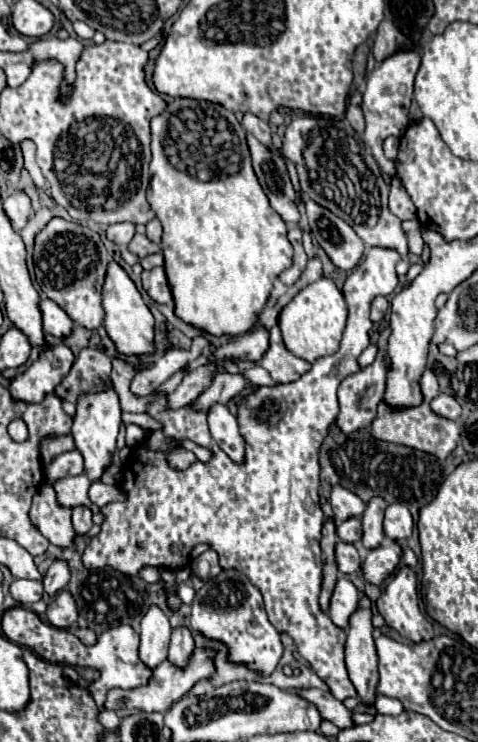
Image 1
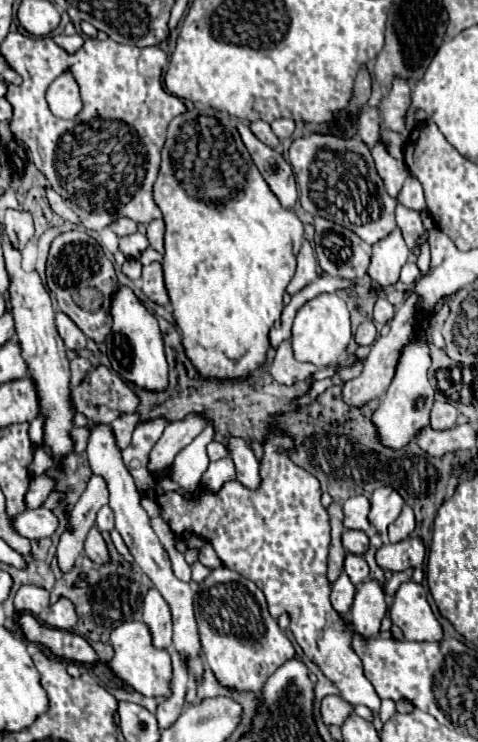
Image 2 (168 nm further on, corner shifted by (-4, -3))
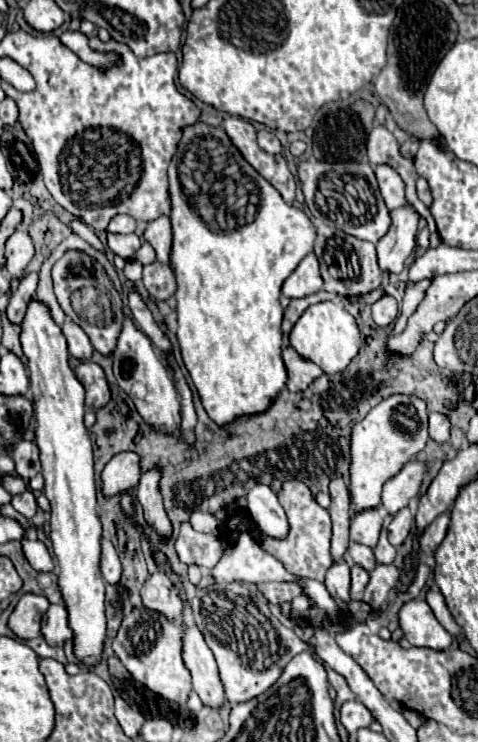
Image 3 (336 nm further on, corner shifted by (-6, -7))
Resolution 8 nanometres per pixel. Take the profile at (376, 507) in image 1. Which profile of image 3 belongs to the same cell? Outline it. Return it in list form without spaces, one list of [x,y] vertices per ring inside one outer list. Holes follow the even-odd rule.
[[[420,460],[408,462],[394,478],[390,478],[384,484],[382,506],[390,514],[396,514],[400,508],[408,506],[408,502],[418,496],[426,472],[428,472],[426,462],[420,462]]]

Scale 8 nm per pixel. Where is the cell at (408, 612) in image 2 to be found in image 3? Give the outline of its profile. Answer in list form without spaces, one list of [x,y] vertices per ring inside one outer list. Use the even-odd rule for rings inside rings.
[[[410,600],[400,610],[400,628],[408,642],[416,648],[430,648],[430,650],[448,650],[452,644],[452,634],[444,630],[444,626],[432,614],[432,608],[426,600]]]

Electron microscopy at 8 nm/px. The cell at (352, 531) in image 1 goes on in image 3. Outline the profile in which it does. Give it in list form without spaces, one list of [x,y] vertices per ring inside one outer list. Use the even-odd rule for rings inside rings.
[[[352,542],[350,548],[348,548],[348,554],[350,554],[350,558],[354,560],[354,564],[358,564],[360,568],[364,568],[364,570],[368,570],[368,572],[374,570],[376,560],[374,560],[372,548],[368,548],[368,546],[364,546],[364,544]]]

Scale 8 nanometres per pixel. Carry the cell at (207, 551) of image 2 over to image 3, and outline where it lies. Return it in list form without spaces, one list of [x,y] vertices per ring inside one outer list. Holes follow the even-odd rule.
[[[188,522],[182,524],[180,528],[180,536],[176,538],[176,552],[180,556],[180,560],[184,564],[196,564],[200,568],[214,568],[218,564],[218,560],[222,558],[222,548],[220,548],[220,538],[218,536],[212,536],[212,534],[202,534],[202,532],[196,532]]]

